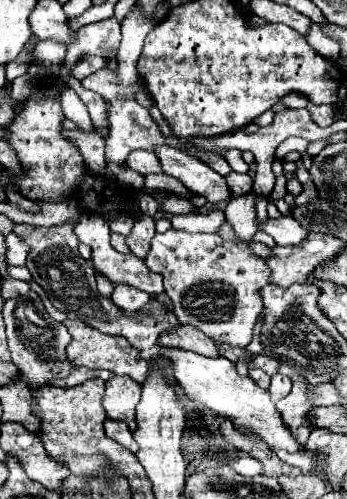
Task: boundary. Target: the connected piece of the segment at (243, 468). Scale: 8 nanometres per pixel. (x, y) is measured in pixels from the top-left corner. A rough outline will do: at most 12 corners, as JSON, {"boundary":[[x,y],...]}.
{"boundary":[[250,456],[230,460],[242,476],[260,476],[262,464]]}

